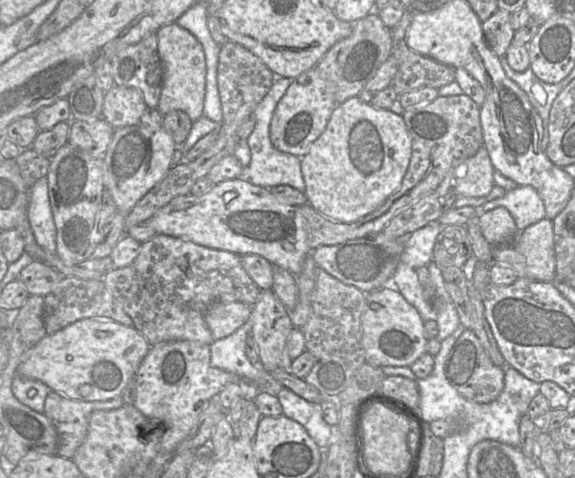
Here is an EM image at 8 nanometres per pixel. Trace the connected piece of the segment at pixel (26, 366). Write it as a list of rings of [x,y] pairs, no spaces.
[[[108,317],[84,318],[44,336],[26,355],[18,367],[17,374],[30,380],[41,381],[52,391],[71,400],[108,401],[121,396],[129,380],[136,375],[150,347],[145,337],[134,326],[125,326]]]

